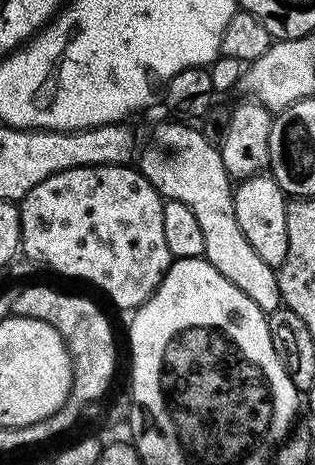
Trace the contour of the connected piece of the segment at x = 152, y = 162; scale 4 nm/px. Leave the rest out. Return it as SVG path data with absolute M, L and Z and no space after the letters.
M171 121L175 123L159 123L151 131L151 136L147 139L147 144L142 144L141 150L137 155L137 169L157 189L164 200L172 199L181 201L181 205L189 205L189 209L197 216L197 222L201 224L201 233L205 236L205 249L203 255L207 262L221 273L221 277L228 279L253 305L260 307L265 313L270 313L281 306L279 298L279 276L276 268L265 265L261 261L260 255L253 250L253 245L245 238L245 233L241 233L241 225L237 225L237 213L233 209L233 180L228 175L225 165L221 161L221 153L218 146L210 143L201 132L198 126L188 125L183 121Z

